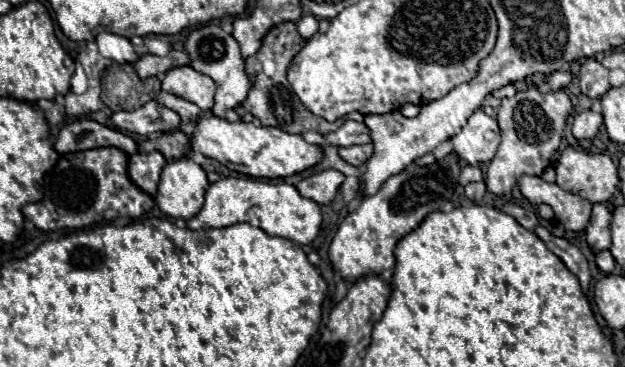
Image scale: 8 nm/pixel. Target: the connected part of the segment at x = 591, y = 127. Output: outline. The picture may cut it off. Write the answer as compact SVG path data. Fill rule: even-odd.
M582 110L574 116L574 124L572 124L572 134L582 140L582 138L594 138L600 124L602 124L602 114L594 112L594 110Z

